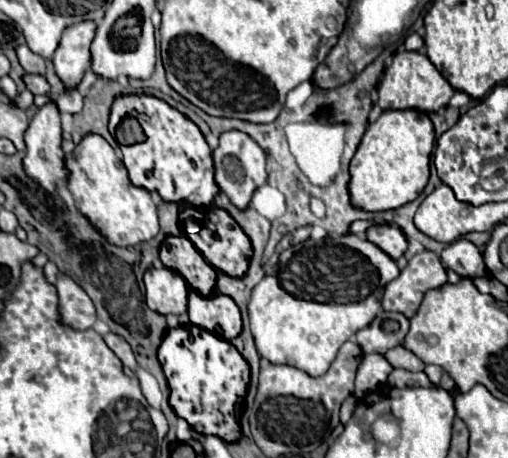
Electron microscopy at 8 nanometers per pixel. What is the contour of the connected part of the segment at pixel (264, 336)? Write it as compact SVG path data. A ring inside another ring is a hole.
M344 235L326 241L308 239L282 251L278 273L264 277L252 291L248 303L250 329L258 353L270 363L284 363L306 371L310 377L320 377L336 359L338 349L362 327L368 327L380 311L380 299L390 281L398 277L396 263L368 239Z

